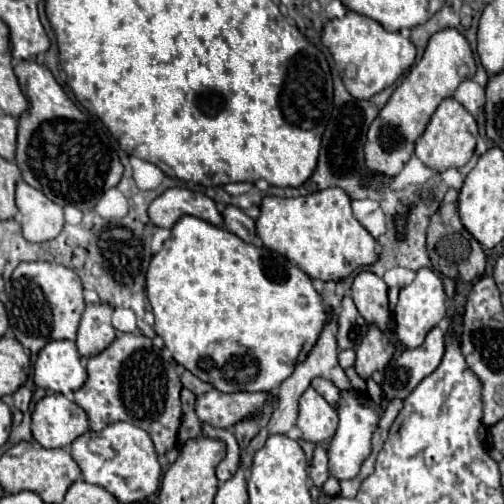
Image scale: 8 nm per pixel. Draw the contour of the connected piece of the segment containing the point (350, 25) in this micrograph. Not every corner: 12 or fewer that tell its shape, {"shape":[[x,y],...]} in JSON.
{"shape":[[328,20],[322,44],[346,90],[372,98],[416,60],[376,20]]}

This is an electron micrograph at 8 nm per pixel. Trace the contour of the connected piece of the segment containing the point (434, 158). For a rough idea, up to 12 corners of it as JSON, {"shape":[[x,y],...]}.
{"shape":[[446,98],[416,142],[436,172],[472,158],[478,126]]}

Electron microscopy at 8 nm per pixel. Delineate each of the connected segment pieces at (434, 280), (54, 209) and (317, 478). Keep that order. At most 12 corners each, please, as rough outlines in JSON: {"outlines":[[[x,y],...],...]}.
{"outlines":[[[430,268],[400,290],[396,334],[418,348],[446,314],[444,286]],[[24,180],[16,184],[22,234],[46,242],[64,226],[62,208]],[[316,446],[310,478],[316,488],[328,480],[328,454]]]}

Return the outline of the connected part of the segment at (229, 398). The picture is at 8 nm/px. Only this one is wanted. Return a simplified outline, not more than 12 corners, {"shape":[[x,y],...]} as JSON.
{"shape":[[268,392],[196,396],[196,416],[230,428],[260,412]]}

